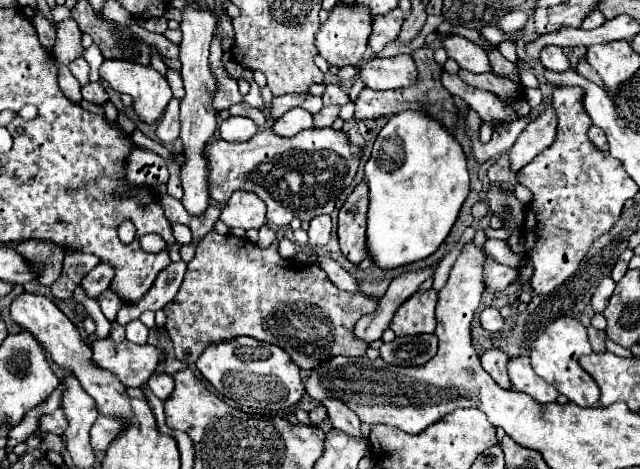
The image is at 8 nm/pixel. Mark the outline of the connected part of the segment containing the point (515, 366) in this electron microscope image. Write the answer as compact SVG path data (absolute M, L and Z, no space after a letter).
M517 357L509 361L509 377L515 391L531 395L537 403L553 403L557 401L557 389L553 385L547 385L531 367L527 357Z

